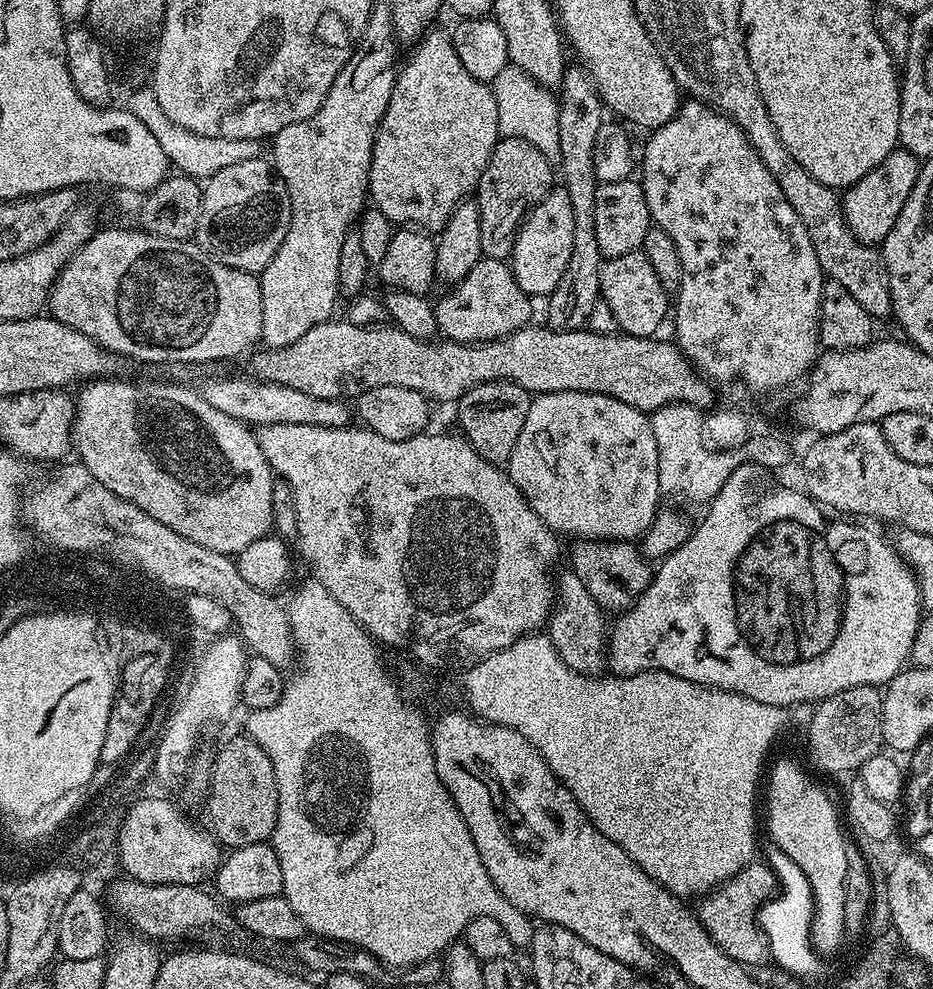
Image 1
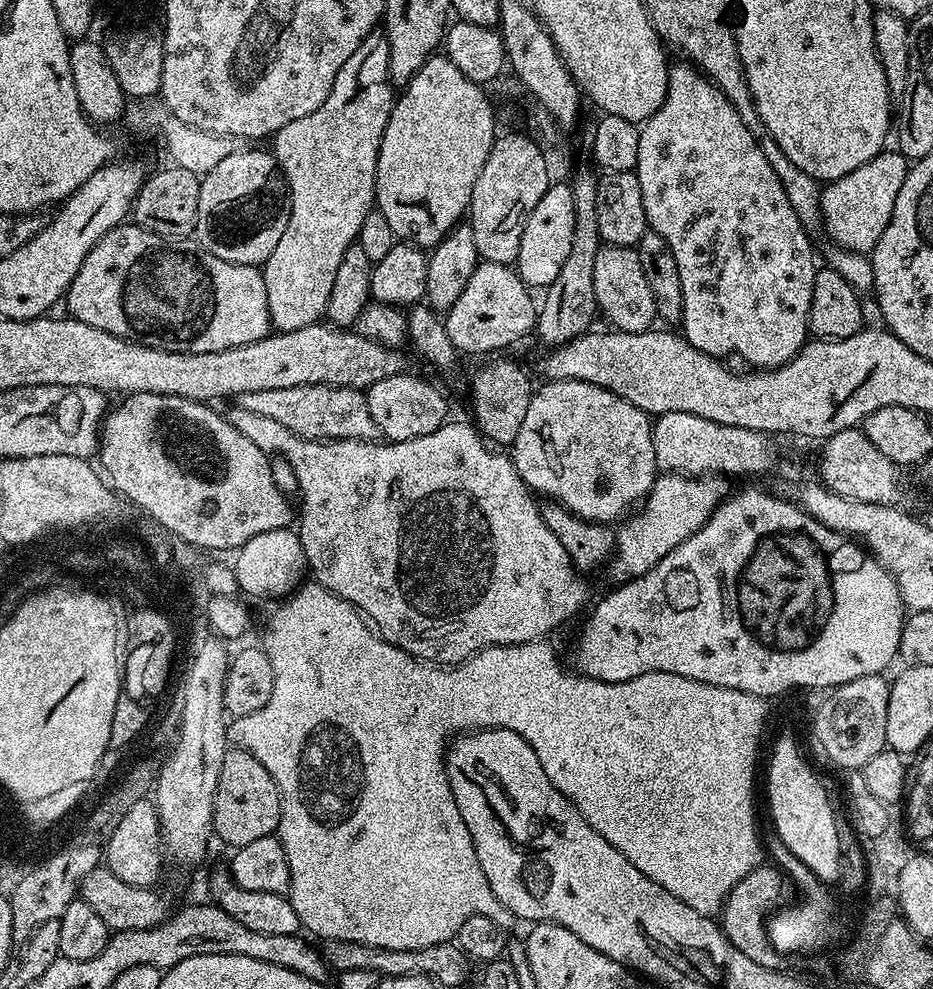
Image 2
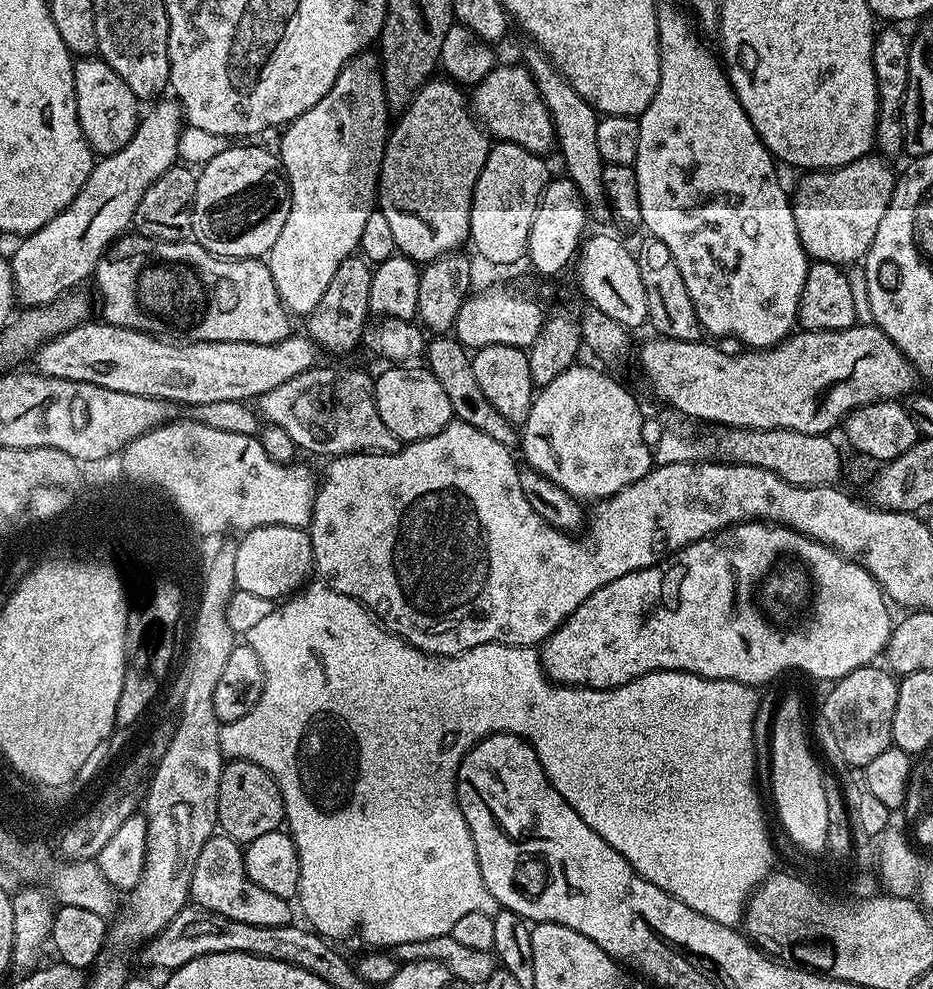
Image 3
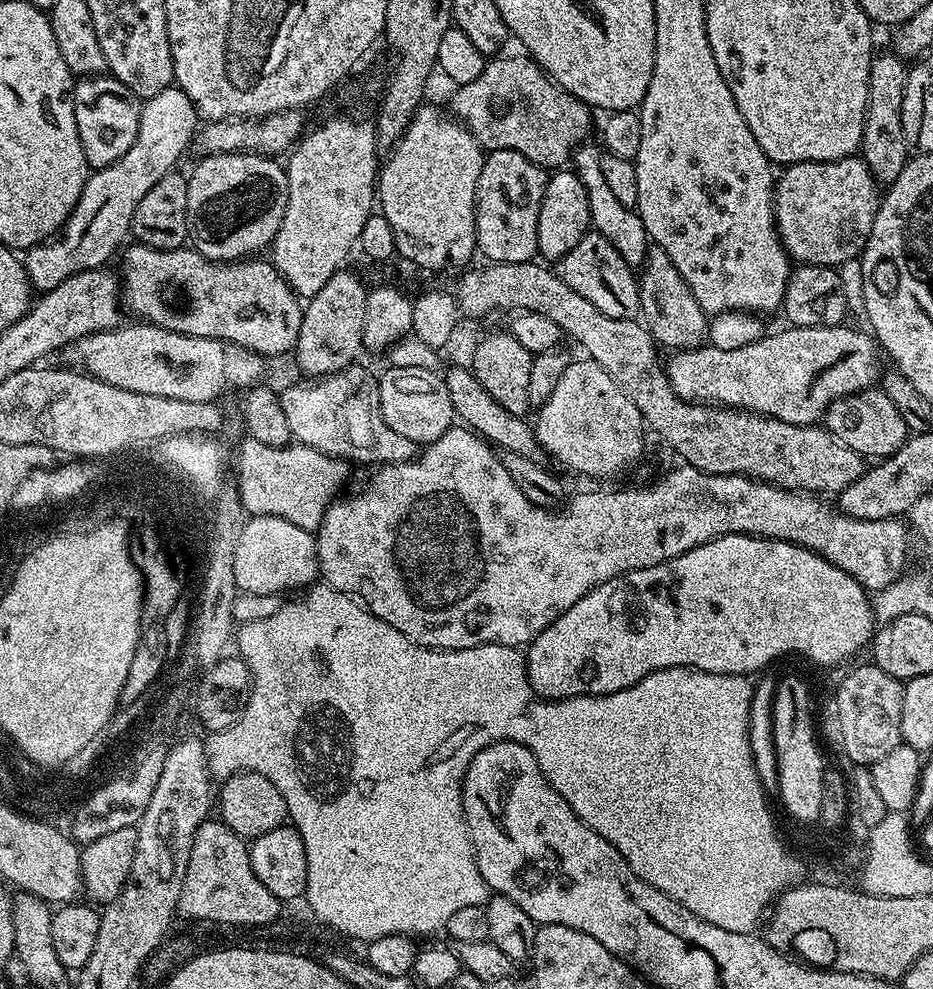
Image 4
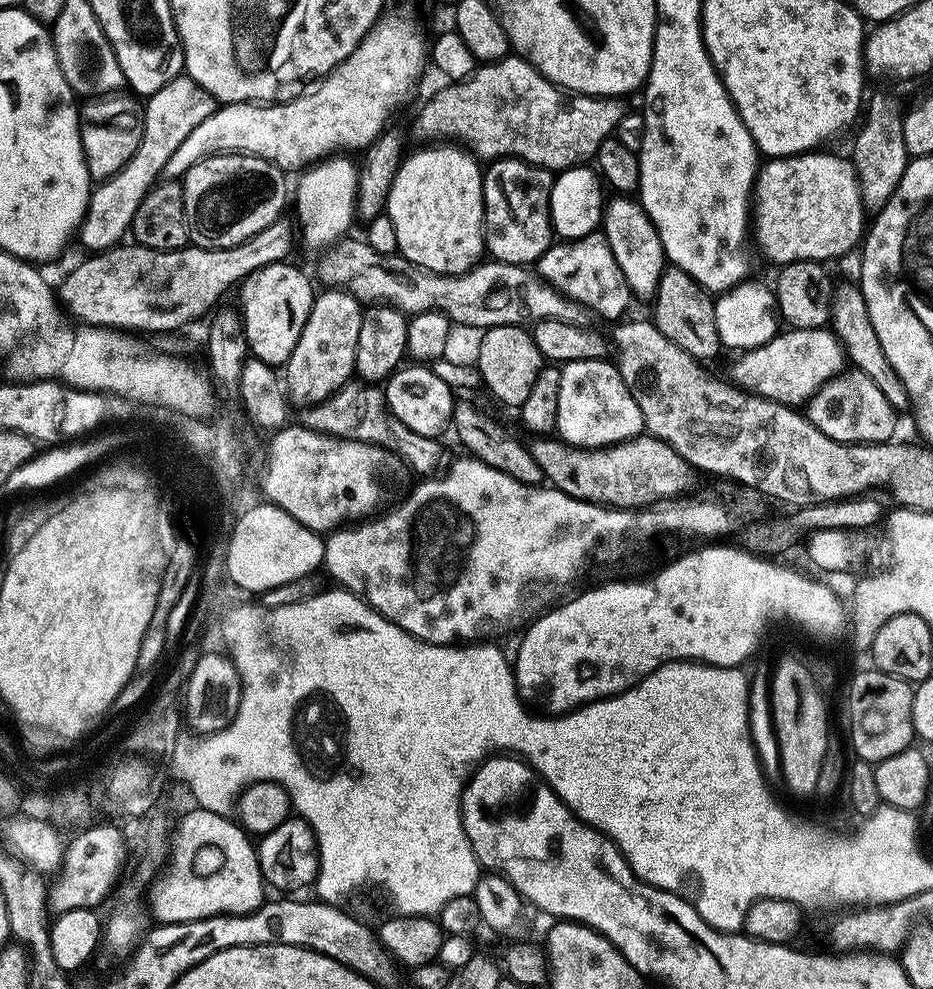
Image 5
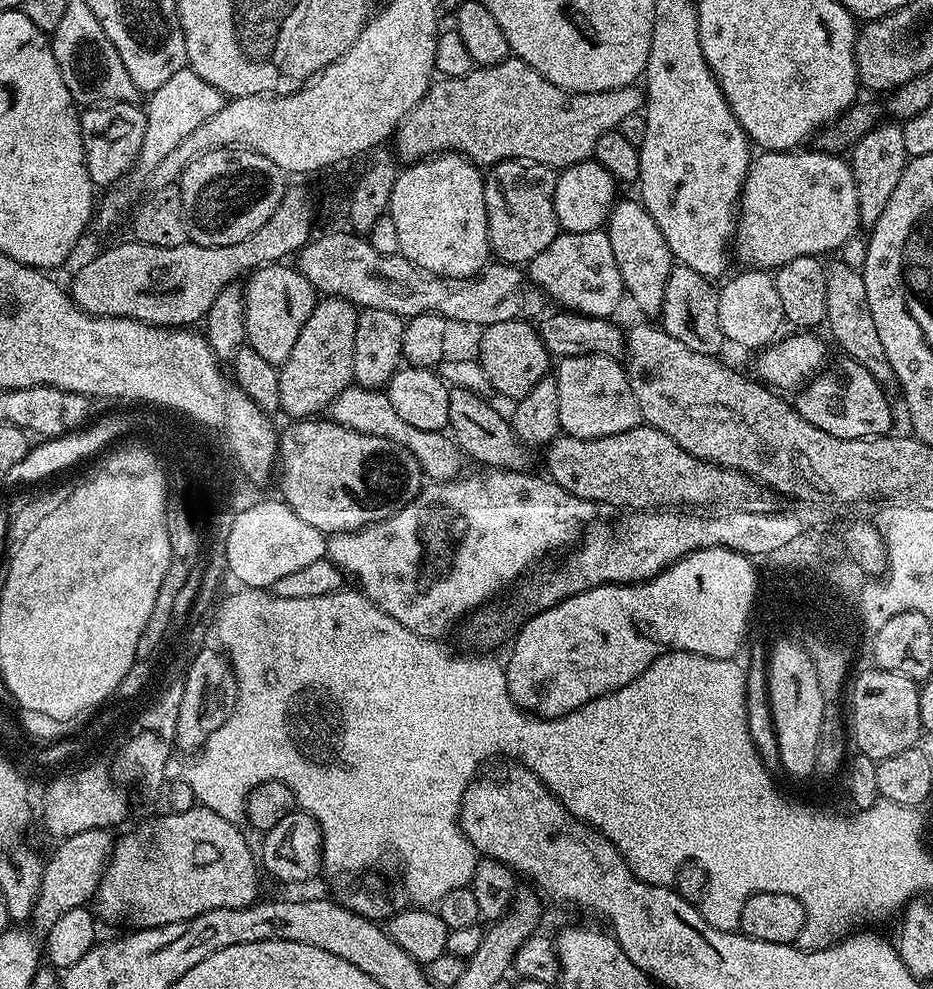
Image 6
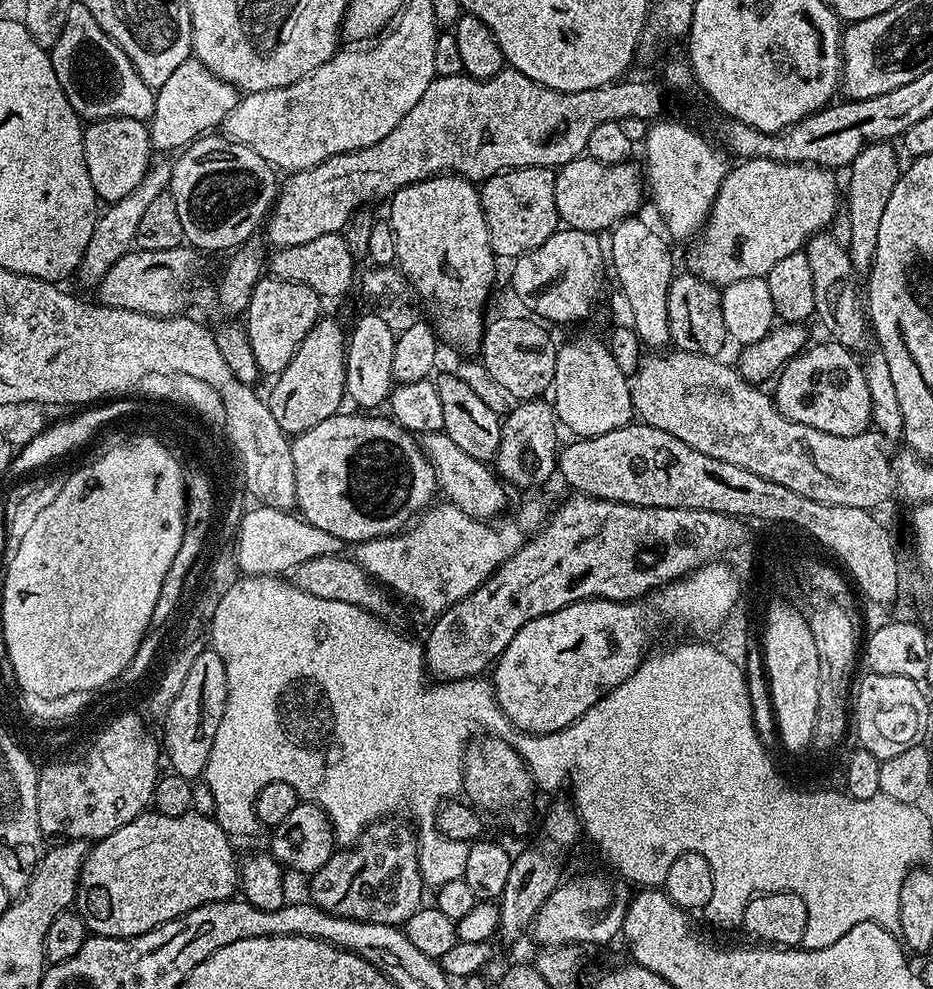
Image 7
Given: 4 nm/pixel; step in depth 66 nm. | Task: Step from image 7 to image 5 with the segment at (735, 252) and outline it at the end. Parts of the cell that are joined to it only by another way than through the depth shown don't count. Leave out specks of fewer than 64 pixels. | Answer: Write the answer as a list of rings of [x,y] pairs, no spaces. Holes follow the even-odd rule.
[[[813,150],[811,152],[804,152],[801,156],[777,156],[769,159],[767,162],[761,163],[757,171],[756,186],[754,189],[754,240],[756,236],[761,250],[764,251],[765,258],[773,260],[776,266],[783,266],[790,262],[798,262],[799,260],[839,261],[842,256],[853,251],[861,243],[862,237],[865,235],[866,220],[864,224],[864,216],[866,217],[866,209],[862,202],[856,167],[854,167],[847,155],[835,156],[832,152],[824,151],[828,150]]]

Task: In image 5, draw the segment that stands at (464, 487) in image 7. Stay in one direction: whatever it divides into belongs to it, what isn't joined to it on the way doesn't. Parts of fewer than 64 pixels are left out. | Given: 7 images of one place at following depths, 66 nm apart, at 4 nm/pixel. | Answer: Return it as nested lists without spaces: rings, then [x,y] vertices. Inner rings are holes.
[[[352,378],[328,399],[313,403],[303,410],[303,427],[336,436],[339,440],[360,440],[363,444],[376,444],[379,448],[391,450],[399,459],[401,456],[414,471],[424,472],[420,474],[431,473],[435,469],[432,467],[440,460],[441,441],[431,436],[414,434],[414,430],[402,426],[402,422],[398,422],[398,418],[394,418],[394,414],[388,410],[384,393],[375,383]]]

